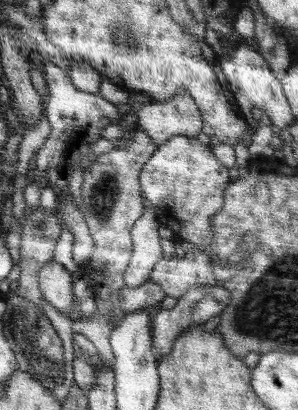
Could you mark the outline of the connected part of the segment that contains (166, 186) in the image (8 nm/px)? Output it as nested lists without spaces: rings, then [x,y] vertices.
[[[184,135],[169,138],[164,144],[158,146],[139,176],[143,197],[147,205],[155,208],[159,223],[170,228],[177,241],[185,240],[195,245],[205,245],[213,239],[211,218],[217,210],[222,208],[223,192],[231,180],[229,170],[216,159],[210,146],[202,145],[197,137]]]

